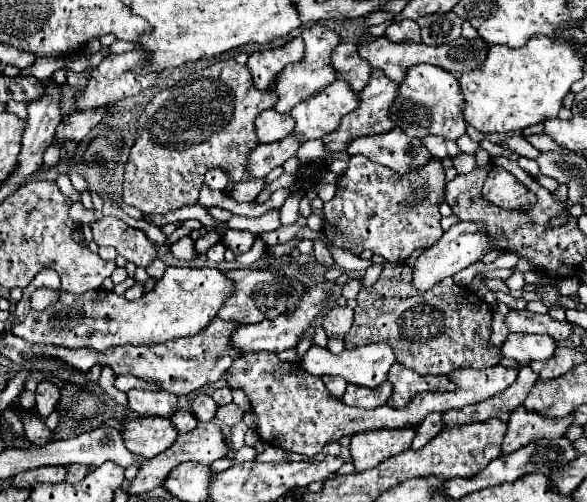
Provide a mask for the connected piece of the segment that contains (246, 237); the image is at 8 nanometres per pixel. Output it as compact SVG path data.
M227 229L225 235L223 235L223 245L235 253L235 255L241 255L241 253L247 253L255 243L255 235L249 233L249 231L237 231L237 229Z

